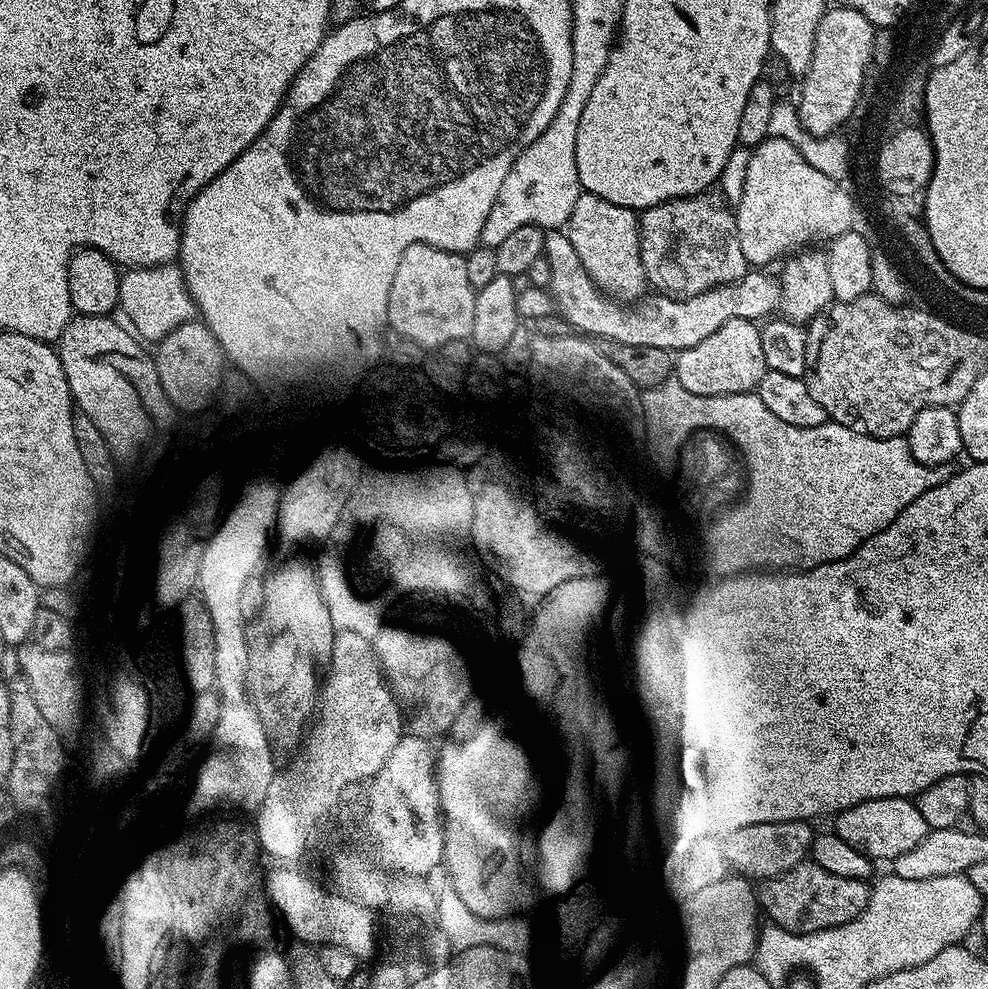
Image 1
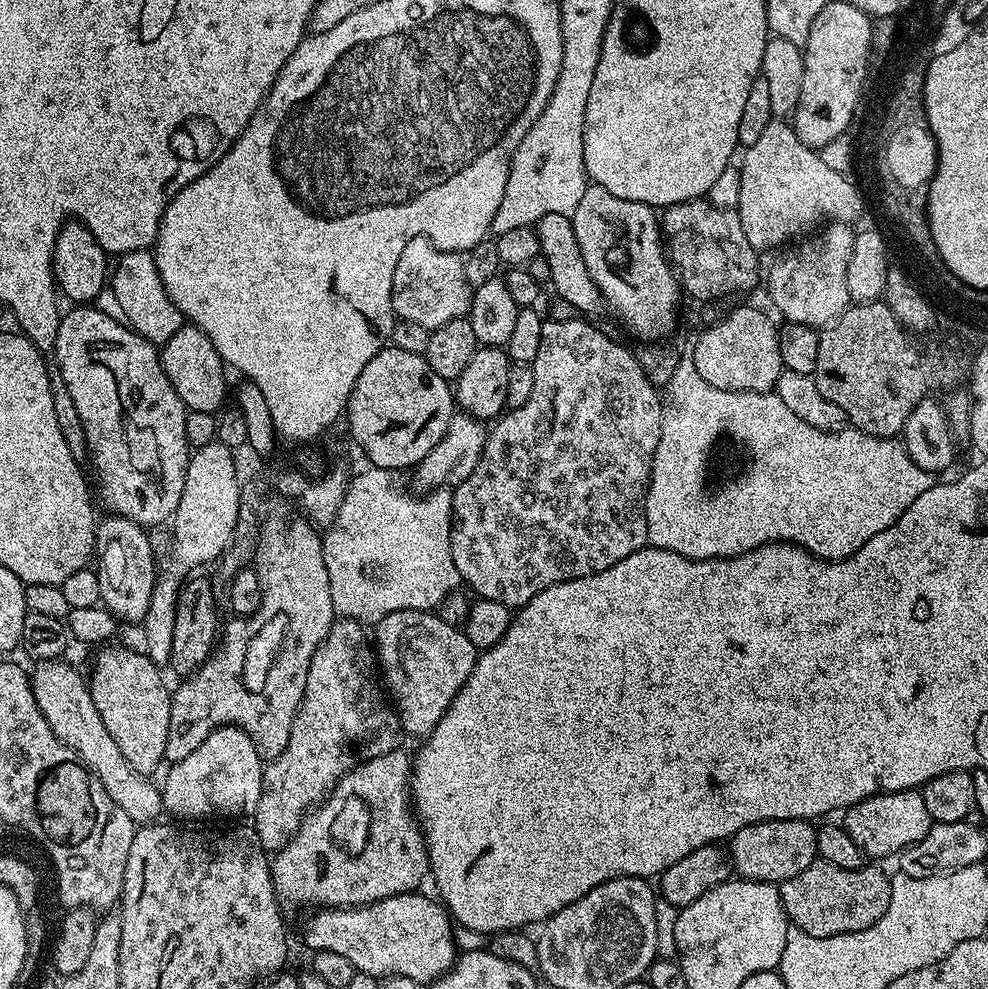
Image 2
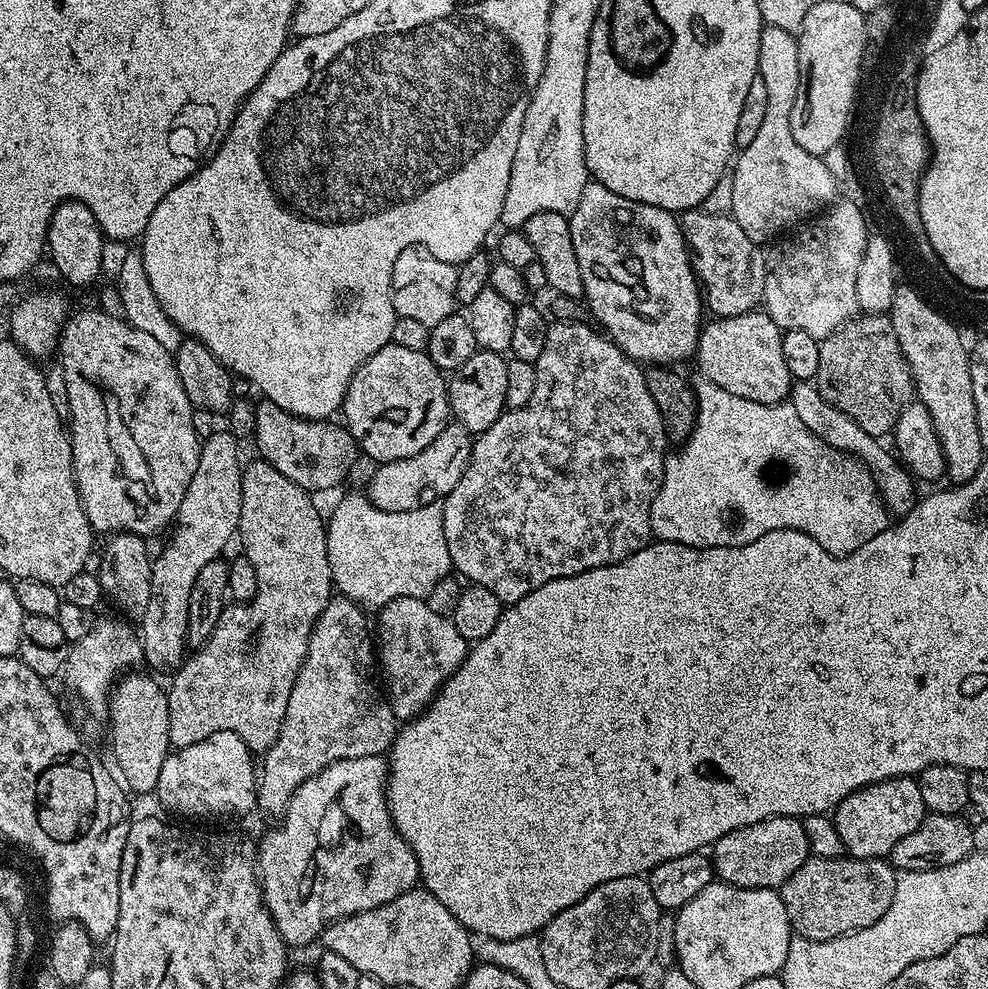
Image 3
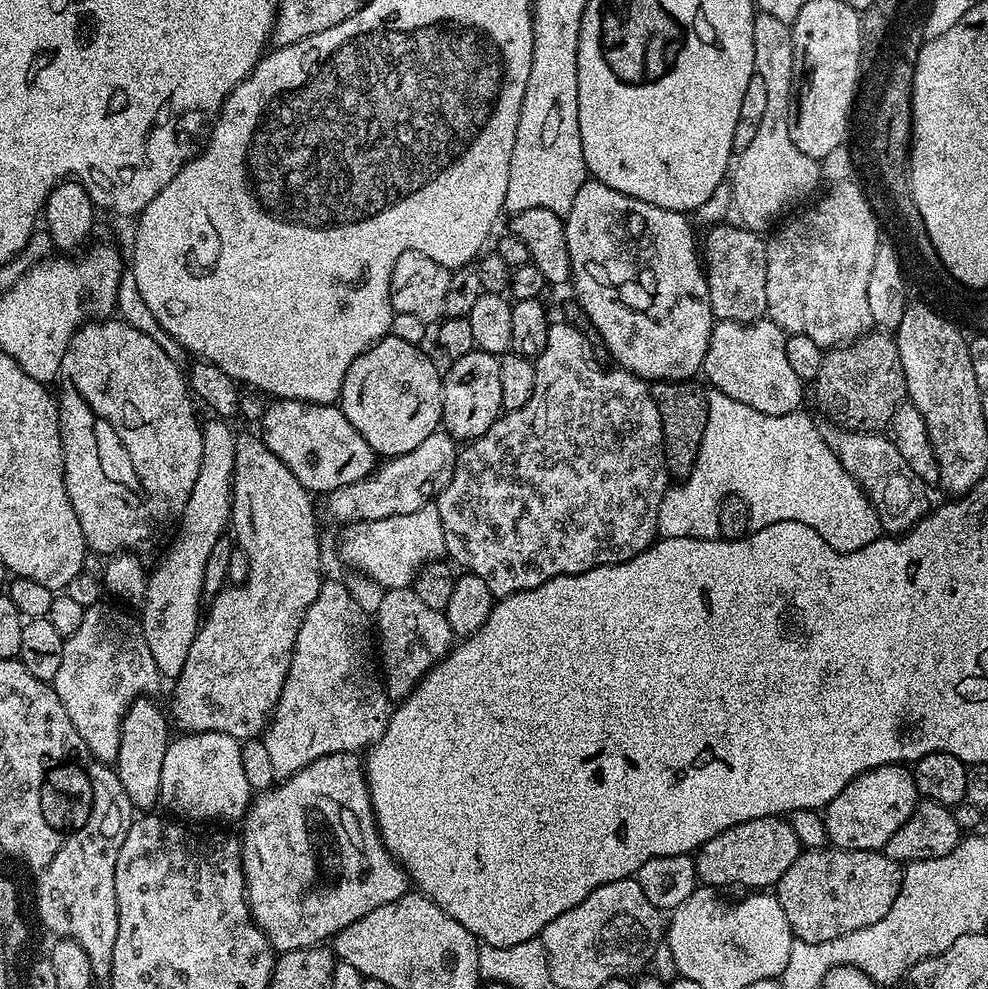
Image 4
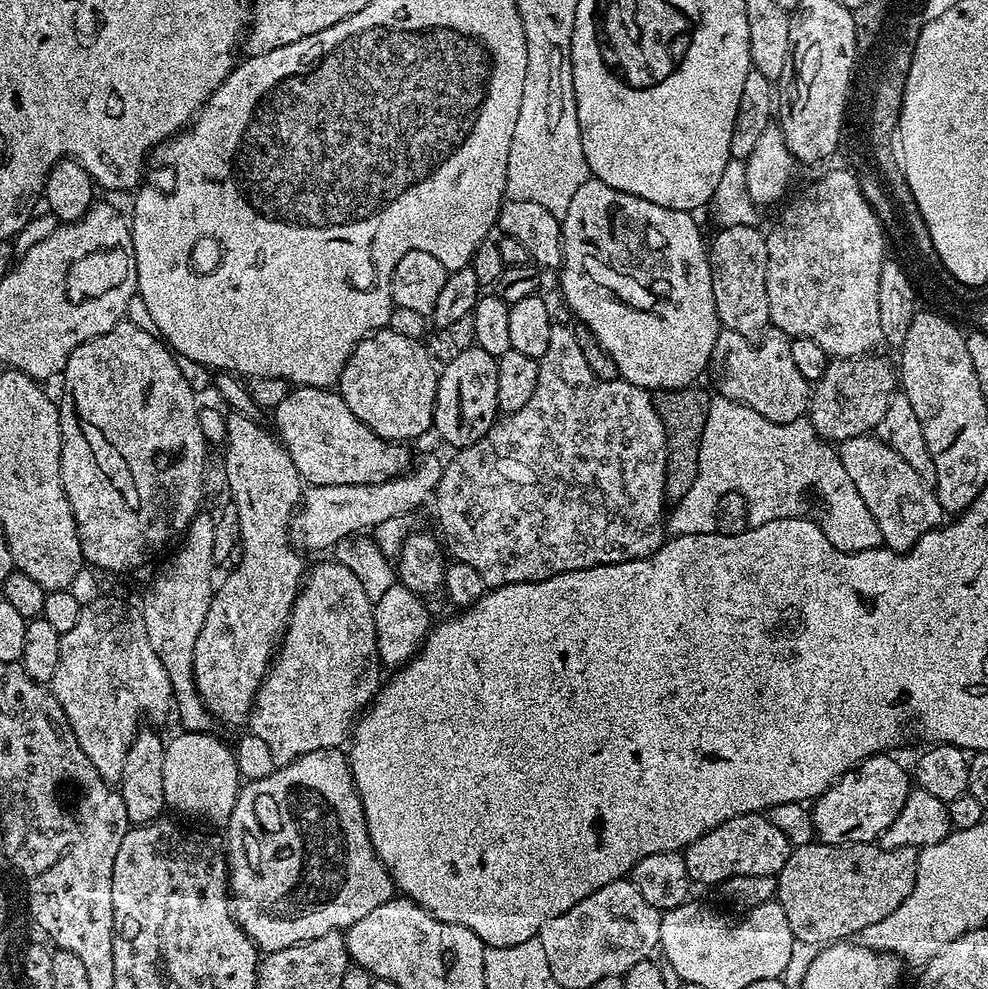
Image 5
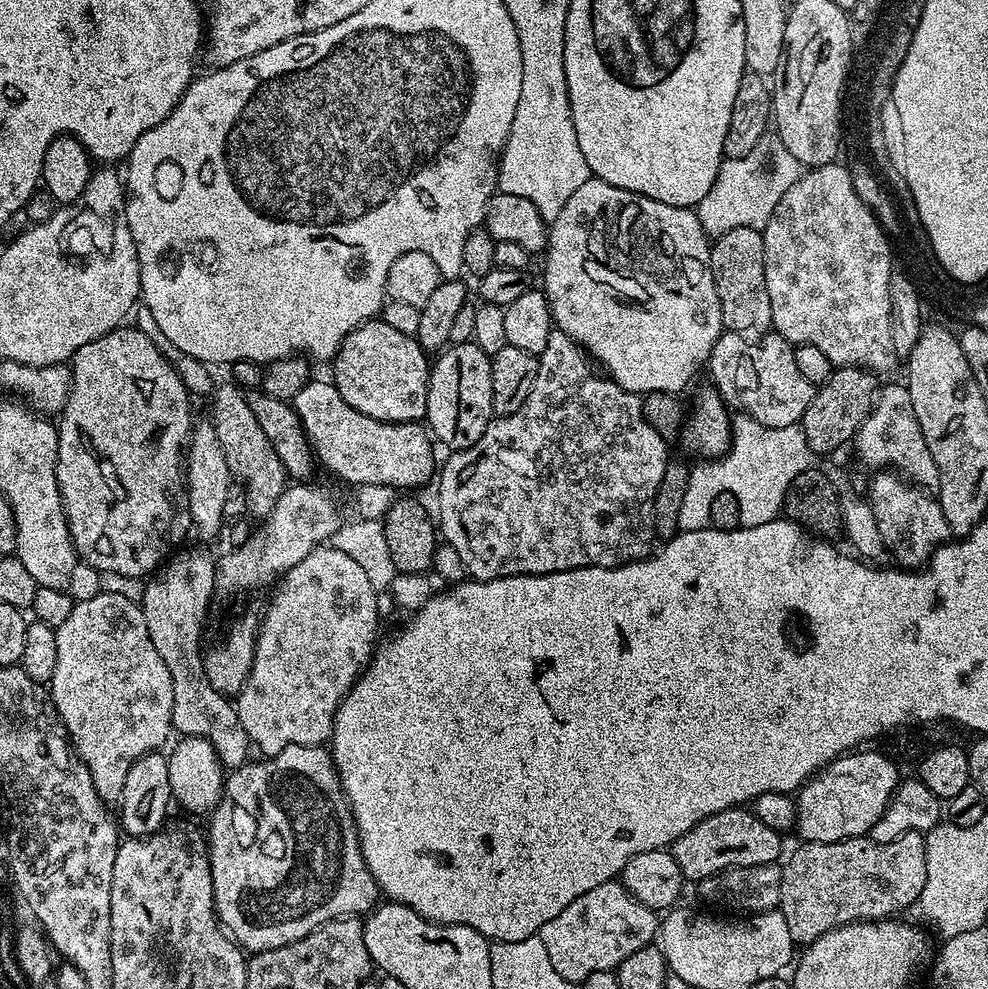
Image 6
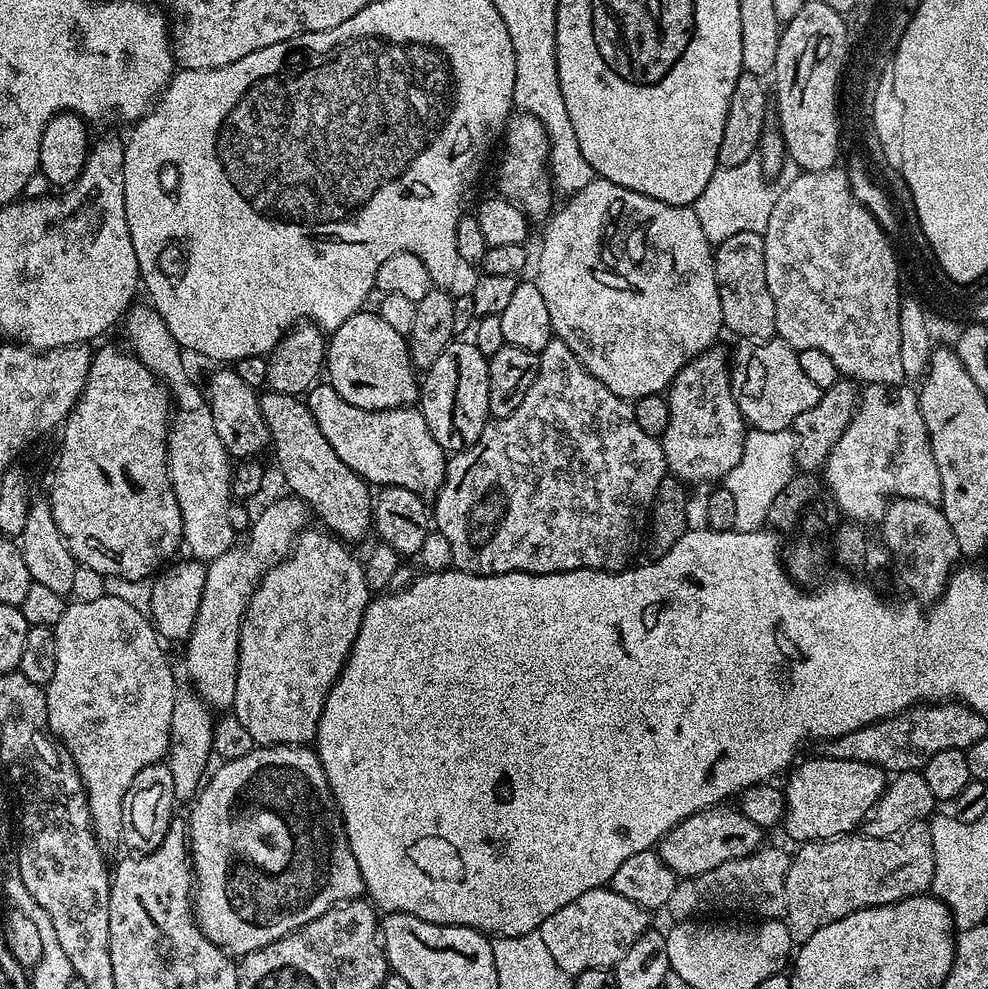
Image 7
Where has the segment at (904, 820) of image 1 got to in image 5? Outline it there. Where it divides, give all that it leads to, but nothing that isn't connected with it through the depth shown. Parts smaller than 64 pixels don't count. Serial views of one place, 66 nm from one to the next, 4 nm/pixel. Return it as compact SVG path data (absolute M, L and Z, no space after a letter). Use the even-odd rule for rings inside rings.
M881 754L879 756L871 756L865 760L861 760L851 772L847 772L841 780L837 780L835 784L830 785L827 790L820 796L817 796L814 803L811 805L810 811L812 814L812 822L816 831L815 839L821 844L870 844L879 841L880 836L886 830L886 826L890 826L890 822L894 822L894 818L898 818L899 811L902 806L906 806L906 798L910 791L910 772L903 768L898 761L895 760L895 755Z

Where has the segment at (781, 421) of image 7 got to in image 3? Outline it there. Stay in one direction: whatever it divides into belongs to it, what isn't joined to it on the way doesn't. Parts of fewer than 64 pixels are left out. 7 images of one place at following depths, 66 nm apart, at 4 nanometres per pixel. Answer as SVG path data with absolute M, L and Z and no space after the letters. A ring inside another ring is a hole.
M763 310L712 318L701 327L694 363L700 367L703 379L722 386L732 396L750 398L750 402L783 404L789 399L794 383L782 355L783 337L782 329Z

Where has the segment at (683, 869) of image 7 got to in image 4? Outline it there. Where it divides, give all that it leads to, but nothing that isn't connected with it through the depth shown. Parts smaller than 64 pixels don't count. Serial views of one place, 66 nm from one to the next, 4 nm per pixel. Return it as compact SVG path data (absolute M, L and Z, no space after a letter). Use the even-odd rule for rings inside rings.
M763 816L730 830L722 830L710 842L701 844L695 853L696 879L701 885L724 890L727 884L741 884L744 890L771 889L794 866L801 854L798 834L789 826L787 819L779 816Z

